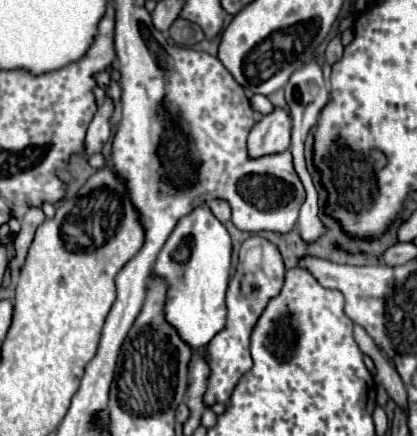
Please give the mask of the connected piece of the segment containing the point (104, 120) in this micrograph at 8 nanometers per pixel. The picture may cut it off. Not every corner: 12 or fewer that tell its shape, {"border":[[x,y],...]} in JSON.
{"border":[[114,101],[98,107],[88,135],[86,157],[98,153],[112,131]]}

